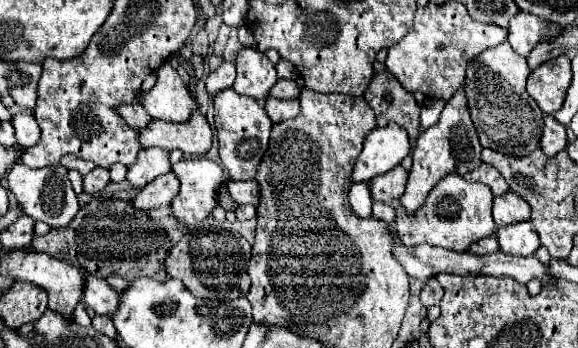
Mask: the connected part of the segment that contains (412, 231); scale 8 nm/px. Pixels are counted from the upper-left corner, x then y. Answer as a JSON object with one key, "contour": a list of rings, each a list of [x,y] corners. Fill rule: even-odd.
{"contour":[[[447,174],[427,196],[423,206],[415,212],[409,212],[395,202],[395,224],[397,236],[405,246],[431,244],[455,252],[467,252],[473,242],[479,242],[495,232],[495,222],[491,216],[493,208],[493,192],[487,184],[467,182],[459,174]]]}

